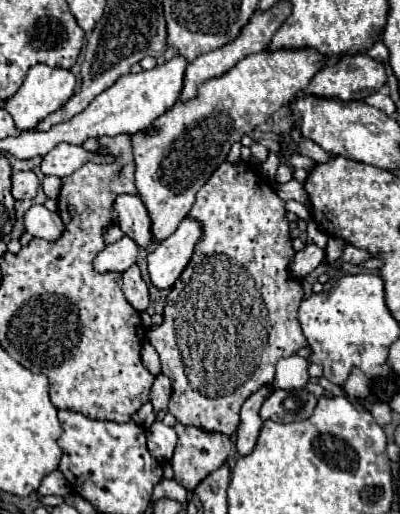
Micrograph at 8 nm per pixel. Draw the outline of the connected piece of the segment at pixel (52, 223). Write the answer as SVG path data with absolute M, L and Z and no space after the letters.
M33 205L25 213L25 229L33 237L55 241L63 233L63 221L59 213L53 213L43 205Z

